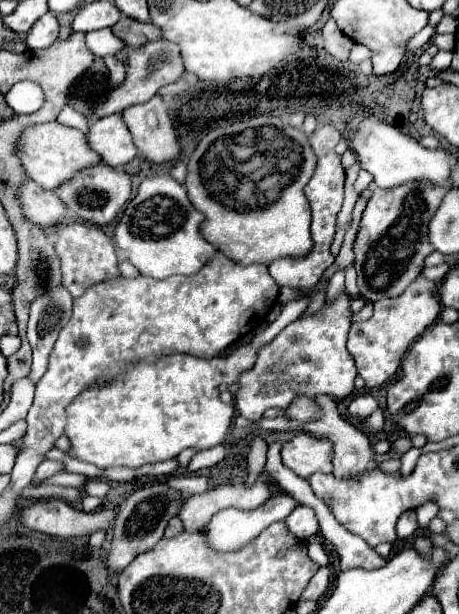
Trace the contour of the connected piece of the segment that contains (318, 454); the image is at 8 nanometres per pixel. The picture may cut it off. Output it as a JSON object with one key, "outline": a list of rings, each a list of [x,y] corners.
{"outline":[[[307,433],[295,435],[281,449],[283,463],[293,469],[299,477],[309,477],[313,473],[333,473],[333,443],[317,441]]]}

